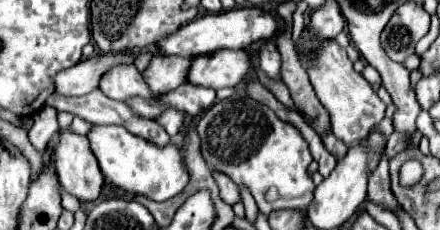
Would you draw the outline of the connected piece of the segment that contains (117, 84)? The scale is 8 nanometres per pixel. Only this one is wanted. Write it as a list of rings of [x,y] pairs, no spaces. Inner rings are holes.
[[[112,66],[104,78],[100,78],[100,90],[114,100],[128,100],[132,96],[140,96],[152,102],[156,96],[150,92],[148,84],[136,70],[136,66]]]

